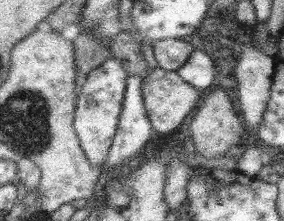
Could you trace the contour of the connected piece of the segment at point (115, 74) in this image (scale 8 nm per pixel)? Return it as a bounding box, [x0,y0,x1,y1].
[74,56,127,169]

